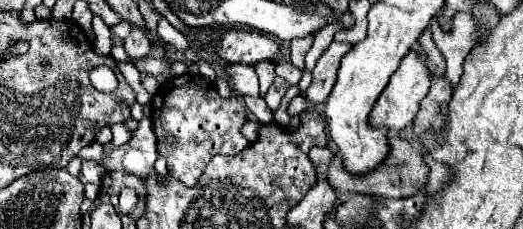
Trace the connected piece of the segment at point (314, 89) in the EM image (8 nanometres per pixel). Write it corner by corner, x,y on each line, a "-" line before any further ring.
332,42
328,46
328,50
318,58
318,64
312,70
312,84
306,90
306,98
312,104
320,104
328,98
328,94
336,82
336,72
338,72
340,60
350,48
352,48
352,44
348,44
348,42

